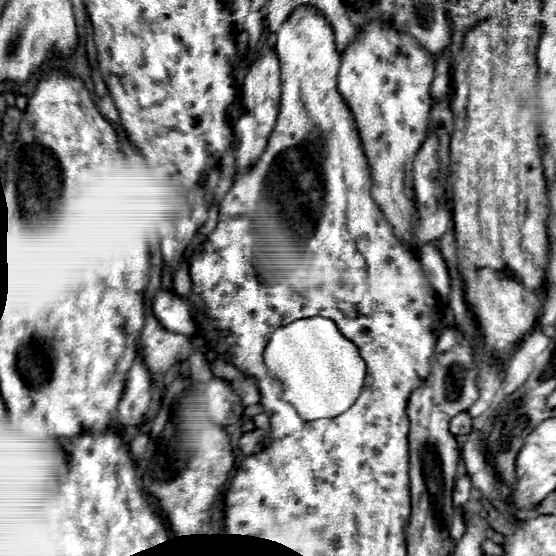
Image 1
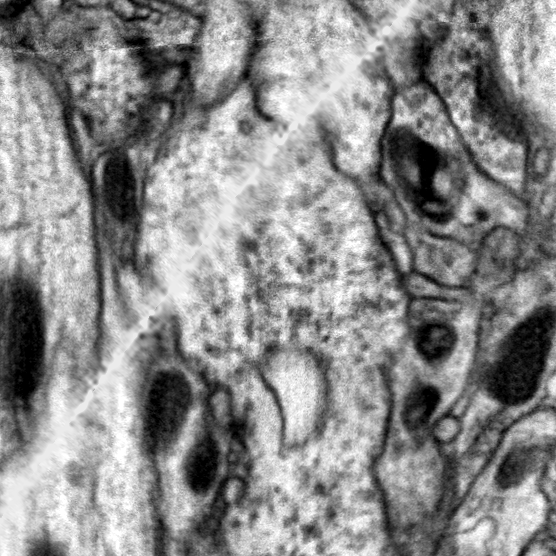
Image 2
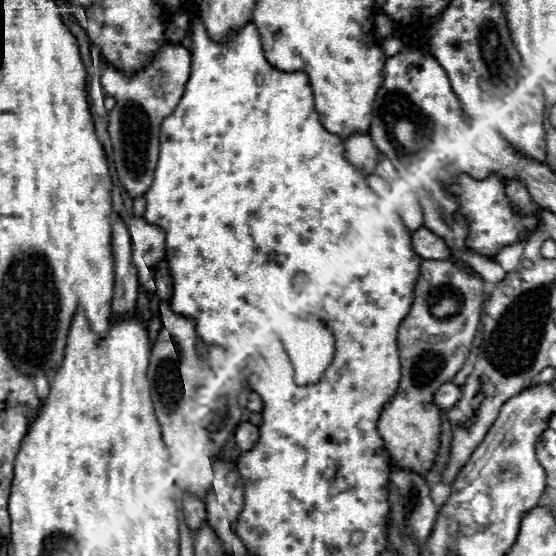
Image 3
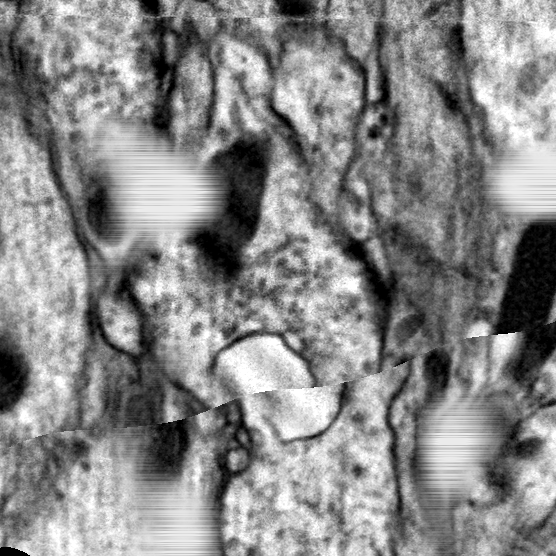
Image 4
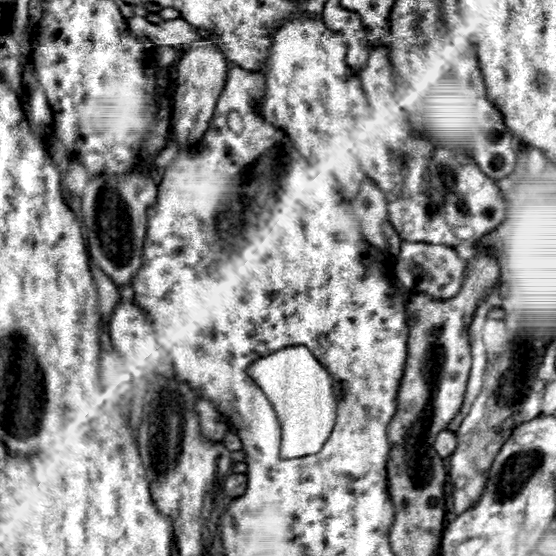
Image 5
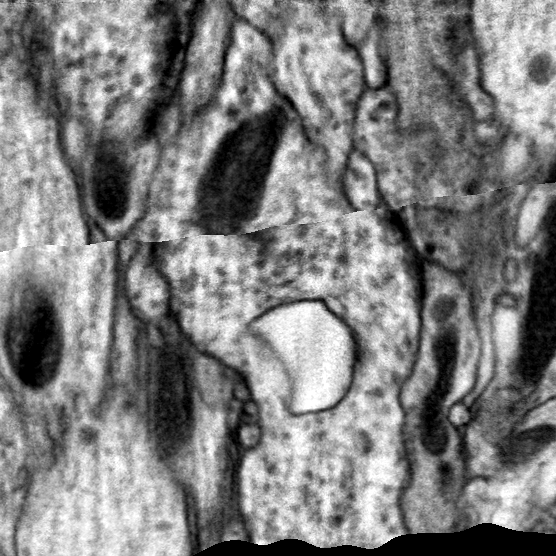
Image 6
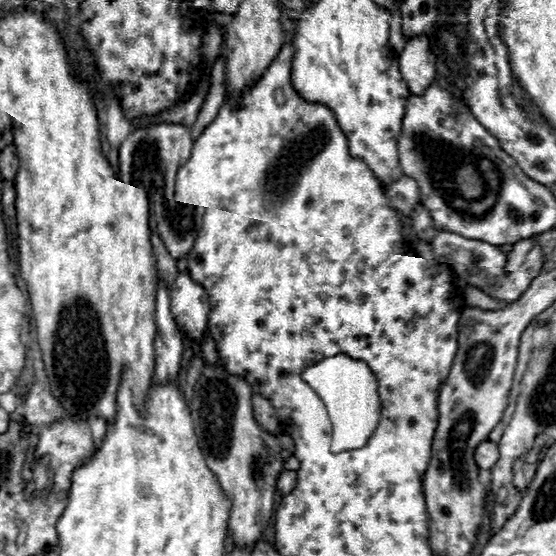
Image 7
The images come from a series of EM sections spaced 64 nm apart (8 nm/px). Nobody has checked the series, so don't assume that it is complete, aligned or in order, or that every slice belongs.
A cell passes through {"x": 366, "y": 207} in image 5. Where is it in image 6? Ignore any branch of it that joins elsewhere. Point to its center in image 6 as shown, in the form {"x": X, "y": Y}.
{"x": 360, "y": 184}

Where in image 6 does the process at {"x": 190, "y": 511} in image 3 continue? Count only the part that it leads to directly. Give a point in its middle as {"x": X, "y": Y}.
{"x": 209, "y": 536}

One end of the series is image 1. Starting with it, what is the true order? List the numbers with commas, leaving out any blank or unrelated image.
1, 4, 6, 5, 7, 2, 3

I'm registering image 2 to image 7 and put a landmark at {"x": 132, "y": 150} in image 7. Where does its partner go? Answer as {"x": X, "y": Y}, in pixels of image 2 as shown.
{"x": 103, "y": 169}

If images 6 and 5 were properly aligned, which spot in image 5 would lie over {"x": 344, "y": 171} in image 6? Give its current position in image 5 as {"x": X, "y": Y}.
{"x": 354, "y": 200}

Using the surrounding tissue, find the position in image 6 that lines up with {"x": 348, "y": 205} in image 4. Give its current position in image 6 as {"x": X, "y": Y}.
{"x": 354, "y": 182}

